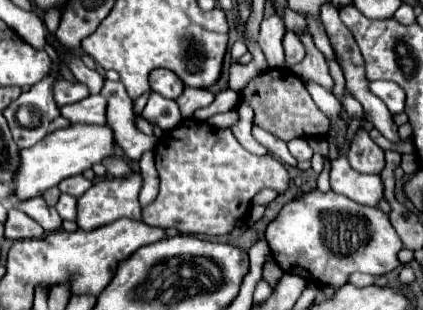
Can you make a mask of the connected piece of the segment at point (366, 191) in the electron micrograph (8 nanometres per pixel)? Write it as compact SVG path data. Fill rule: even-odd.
M346 157L330 161L330 187L334 193L342 193L362 205L378 205L384 197L380 175L362 175L350 169Z

